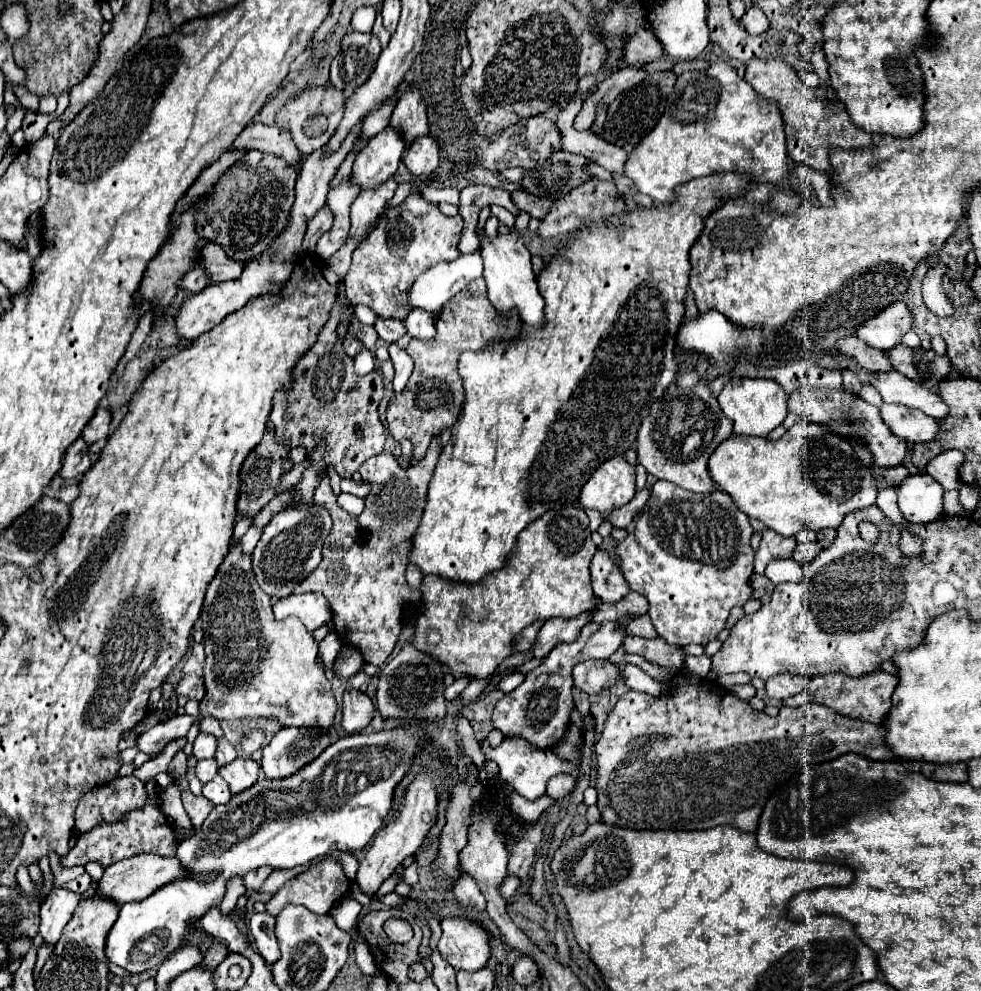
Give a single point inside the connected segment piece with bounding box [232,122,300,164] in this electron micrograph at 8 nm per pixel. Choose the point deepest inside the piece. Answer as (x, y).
(265, 138)

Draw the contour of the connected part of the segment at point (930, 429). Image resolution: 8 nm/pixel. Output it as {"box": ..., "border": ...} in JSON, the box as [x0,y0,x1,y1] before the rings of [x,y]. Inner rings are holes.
{"box":[880,404,938,444],"border":[[[882,404],[880,406],[884,424],[900,438],[910,444],[932,442],[938,436],[938,420],[926,416],[924,412],[900,406],[900,404]]]}

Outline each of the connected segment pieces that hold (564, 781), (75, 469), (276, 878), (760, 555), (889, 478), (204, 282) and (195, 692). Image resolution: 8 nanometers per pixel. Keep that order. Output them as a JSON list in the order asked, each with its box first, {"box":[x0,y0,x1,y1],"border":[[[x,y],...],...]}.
[{"box":[546,774,576,800],"border":[[[568,774],[554,776],[554,778],[548,780],[548,792],[546,792],[546,794],[548,794],[552,800],[562,800],[562,798],[566,798],[566,796],[572,792],[574,784],[576,784],[576,780],[574,780],[572,776],[568,776]]]},{"box":[60,436,90,480],"border":[[[80,436],[66,452],[64,456],[64,466],[60,470],[60,476],[64,480],[82,476],[86,470],[90,468],[90,458],[88,458],[88,444],[84,442],[84,438]]]},{"box":[245,864,310,897],"border":[[[310,864],[296,866],[292,869],[287,870],[274,870],[264,884],[261,886],[258,892],[254,892],[252,890],[247,890],[245,895],[247,897],[251,897],[255,893],[268,893],[268,894],[275,894],[282,886],[288,881],[297,876],[298,874],[307,870]]]},{"box":[754,530,798,574],"border":[[[764,530],[760,548],[758,548],[756,558],[754,558],[756,572],[764,574],[768,562],[772,562],[772,560],[792,558],[796,546],[798,546],[796,538],[784,538],[784,536],[778,536],[774,530]]]},{"box":[882,466,908,486],"border":[[[894,466],[894,468],[888,468],[888,472],[882,472],[882,476],[890,486],[900,486],[906,480],[908,470],[904,466]]]},{"box":[182,266,214,294],"border":[[[202,266],[194,268],[194,272],[188,272],[188,274],[184,276],[184,280],[182,280],[182,288],[188,290],[188,292],[194,292],[194,294],[202,292],[202,290],[204,290],[206,286],[210,286],[210,284],[214,284],[214,282],[210,280],[208,272],[206,272]]]},{"box":[176,674,204,700],"border":[[[186,674],[176,684],[176,694],[192,698],[192,700],[200,700],[204,696],[204,680],[196,674]]]}]

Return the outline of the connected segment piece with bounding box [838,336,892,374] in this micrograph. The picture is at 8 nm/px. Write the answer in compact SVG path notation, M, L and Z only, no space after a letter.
M848 336L848 338L842 338L838 340L838 348L840 352L844 352L846 356L852 356L862 368L878 374L878 372L890 372L892 370L892 364L886 356L884 350L878 350L878 348L870 348L862 342L856 340L856 336Z

